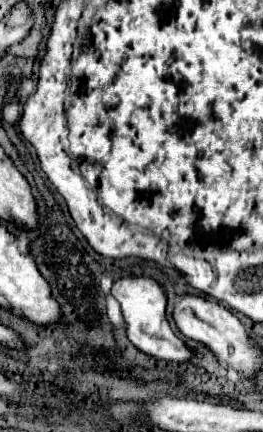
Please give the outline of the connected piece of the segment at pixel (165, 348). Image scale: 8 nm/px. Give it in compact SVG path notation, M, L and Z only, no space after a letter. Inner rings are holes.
M122 276L114 280L110 294L118 300L124 320L128 324L128 340L138 350L160 360L176 360L176 362L184 362L192 356L190 348L180 338L176 338L176 334L170 328L170 322L166 318L168 298L160 282L148 276Z

